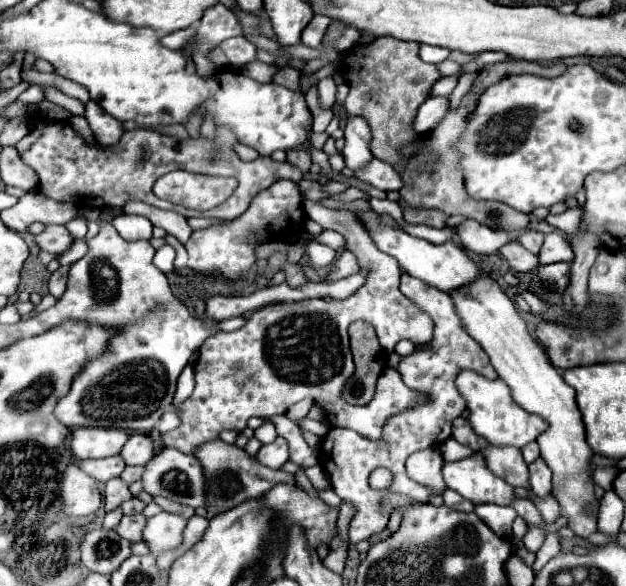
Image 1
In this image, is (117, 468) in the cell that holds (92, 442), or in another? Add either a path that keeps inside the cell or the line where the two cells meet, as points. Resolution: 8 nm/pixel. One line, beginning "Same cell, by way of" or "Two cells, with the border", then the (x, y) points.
Two cells, with the border (75, 461), (84, 459), (101, 459), (108, 458), (109, 456), (120, 455)

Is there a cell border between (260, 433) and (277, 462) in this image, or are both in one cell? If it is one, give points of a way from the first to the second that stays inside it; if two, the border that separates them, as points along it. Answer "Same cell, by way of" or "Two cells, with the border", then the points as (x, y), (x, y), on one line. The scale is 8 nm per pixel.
Two cells, with the border (262, 445), (274, 442), (275, 438), (277, 438), (278, 435)

